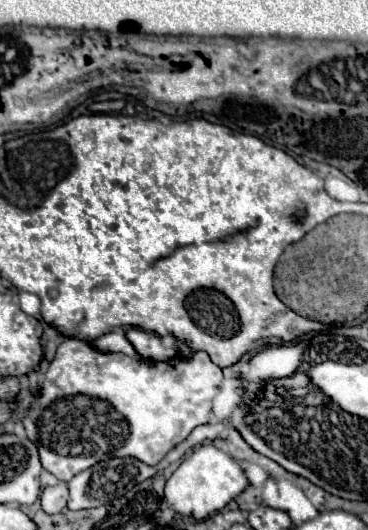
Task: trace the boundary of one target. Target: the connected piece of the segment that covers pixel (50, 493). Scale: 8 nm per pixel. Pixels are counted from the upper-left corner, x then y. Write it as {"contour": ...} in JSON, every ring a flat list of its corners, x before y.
{"contour":[[67,484,45,488,41,494,41,510,45,514,59,514,67,504]]}

